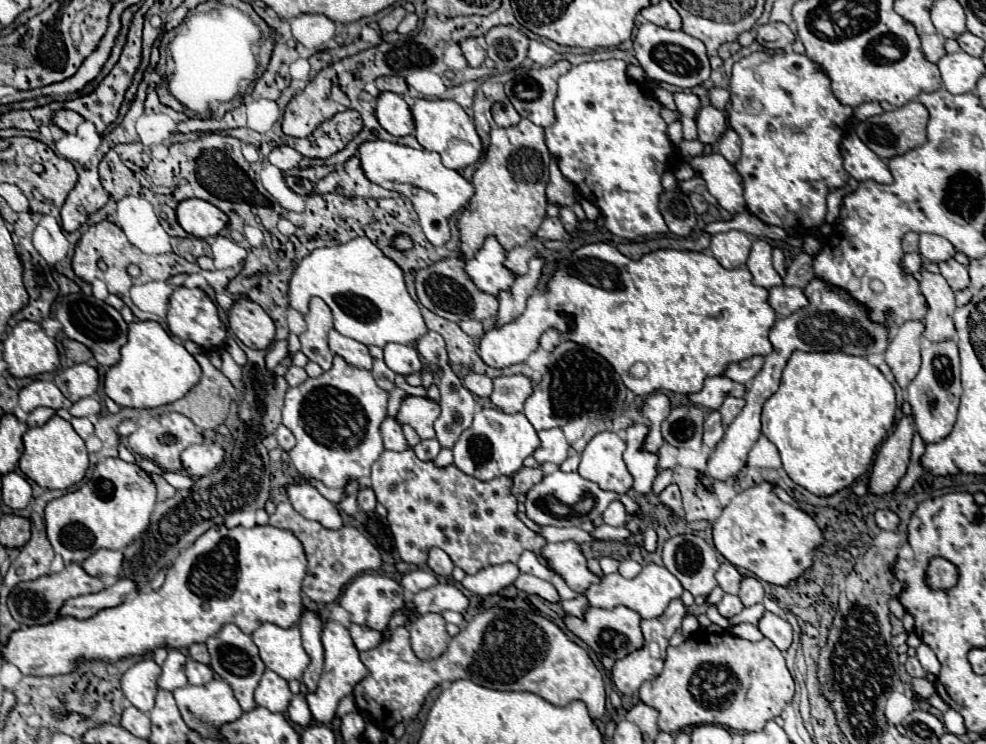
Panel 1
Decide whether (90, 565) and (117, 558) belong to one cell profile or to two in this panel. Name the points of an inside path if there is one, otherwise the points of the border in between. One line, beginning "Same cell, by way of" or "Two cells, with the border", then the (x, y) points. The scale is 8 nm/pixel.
Same cell, by way of (103, 566)

